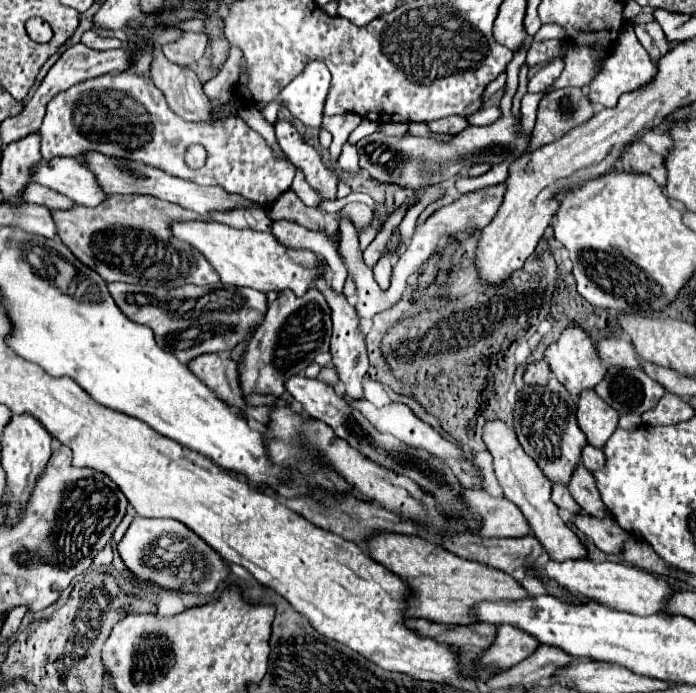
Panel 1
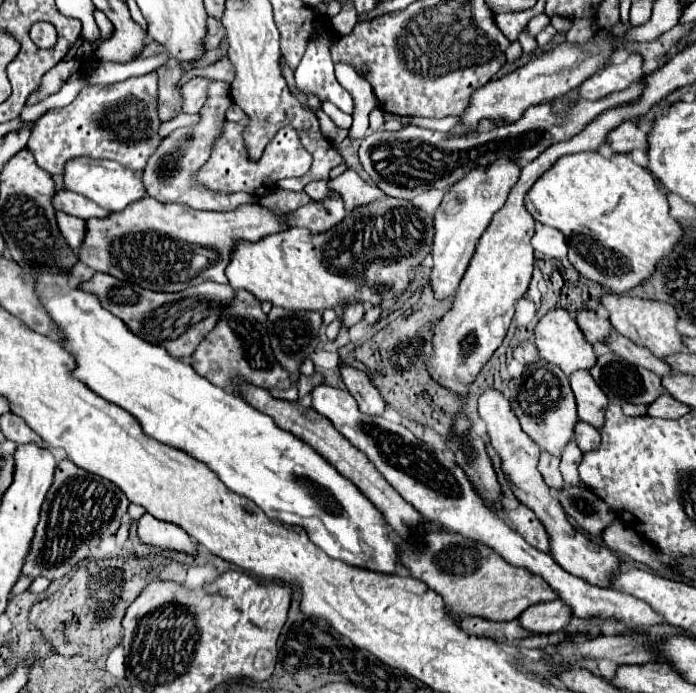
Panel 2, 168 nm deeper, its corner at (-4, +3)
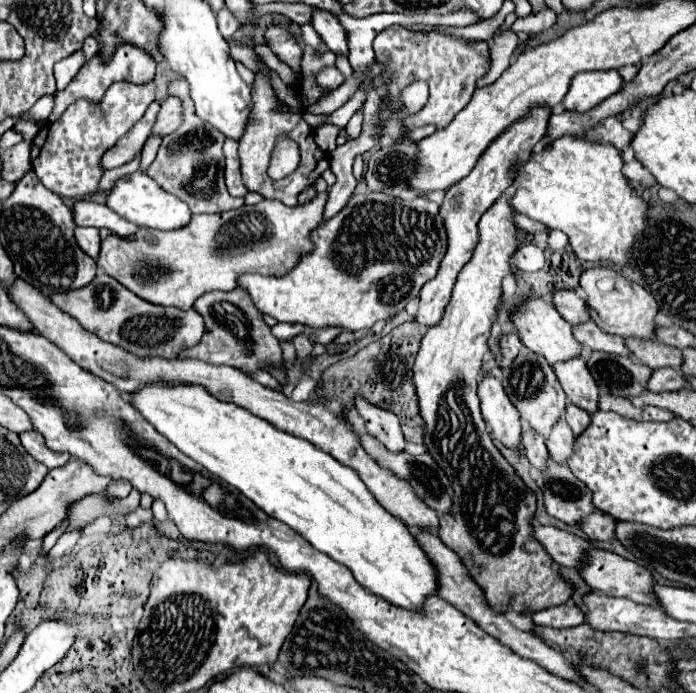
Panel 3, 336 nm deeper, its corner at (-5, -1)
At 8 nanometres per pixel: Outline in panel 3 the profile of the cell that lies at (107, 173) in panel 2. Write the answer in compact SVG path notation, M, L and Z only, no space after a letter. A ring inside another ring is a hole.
M133 172L133 174L117 180L107 198L107 206L111 206L115 212L119 212L119 216L125 216L127 220L131 220L139 226L157 228L157 230L179 230L179 228L187 226L191 220L189 206L183 200L179 200L177 196L171 196L169 192L165 192L155 180L151 180L143 172Z

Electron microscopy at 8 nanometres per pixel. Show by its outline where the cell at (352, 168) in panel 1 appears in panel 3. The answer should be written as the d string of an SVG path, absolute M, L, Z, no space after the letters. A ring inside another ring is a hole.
M315 10L311 16L311 26L315 28L315 32L319 32L319 36L335 54L339 52L347 56L347 34L343 32L343 26L335 16L323 10Z

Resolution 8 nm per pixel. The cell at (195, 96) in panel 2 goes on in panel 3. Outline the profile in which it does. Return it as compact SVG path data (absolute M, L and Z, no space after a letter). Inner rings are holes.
M169 96L165 102L161 102L161 110L157 114L155 126L149 136L161 136L161 138L169 136L171 132L175 132L175 128L179 128L179 120L181 120L179 100Z

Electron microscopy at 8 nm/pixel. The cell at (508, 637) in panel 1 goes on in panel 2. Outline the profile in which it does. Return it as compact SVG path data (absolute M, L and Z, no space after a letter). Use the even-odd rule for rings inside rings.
M554 600L526 608L518 616L518 622L524 630L534 634L556 634L570 622L570 618L572 618L570 608L566 608L566 604L562 604L560 600Z

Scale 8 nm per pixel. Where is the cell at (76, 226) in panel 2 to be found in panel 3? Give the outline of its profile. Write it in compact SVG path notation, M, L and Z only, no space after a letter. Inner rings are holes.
M77 228L77 230L75 230L75 238L77 238L79 248L81 248L83 252L87 252L91 258L97 260L99 248L101 248L99 230L97 230L97 228Z

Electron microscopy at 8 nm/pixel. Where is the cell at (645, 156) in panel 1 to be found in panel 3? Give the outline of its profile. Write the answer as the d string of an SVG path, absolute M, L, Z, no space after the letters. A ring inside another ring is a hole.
M605 118L599 124L595 124L591 130L587 130L585 136L587 136L587 140L613 144L617 150L621 150L621 148L629 146L633 134L623 128L621 120L617 120L617 118Z

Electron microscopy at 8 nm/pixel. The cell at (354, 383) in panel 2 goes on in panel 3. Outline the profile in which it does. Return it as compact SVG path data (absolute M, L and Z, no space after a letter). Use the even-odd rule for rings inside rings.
M357 398L357 410L359 410L361 418L365 420L367 432L371 436L375 436L389 452L403 452L405 450L405 438L401 432L401 424L393 412L375 408L359 398Z

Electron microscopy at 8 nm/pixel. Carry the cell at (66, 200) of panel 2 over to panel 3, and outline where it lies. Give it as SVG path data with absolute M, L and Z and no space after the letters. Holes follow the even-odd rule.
M79 200L79 202L75 202L73 216L75 216L75 224L77 226L107 228L107 230L111 230L113 234L117 234L121 238L135 236L141 230L141 226L125 220L123 216L113 212L109 206L97 204L93 200Z

